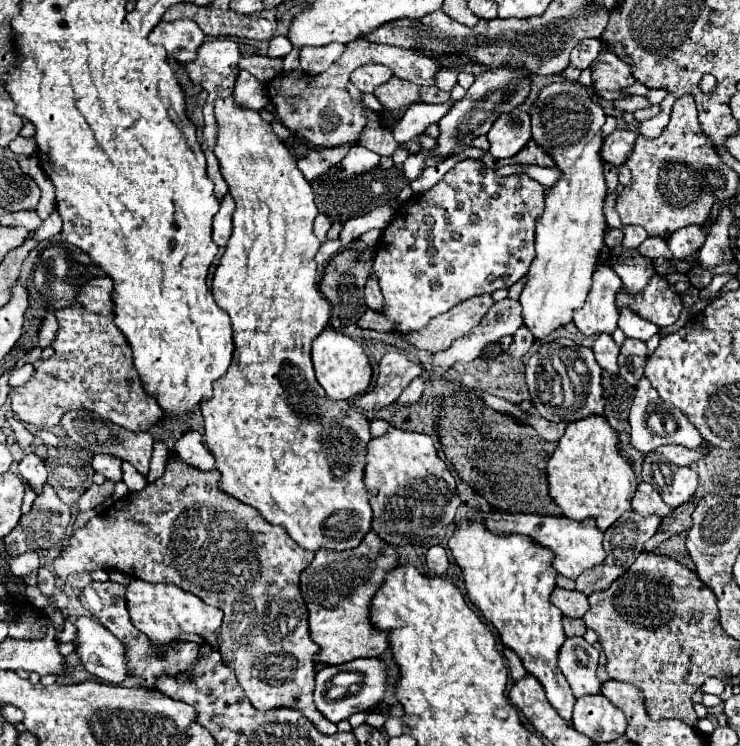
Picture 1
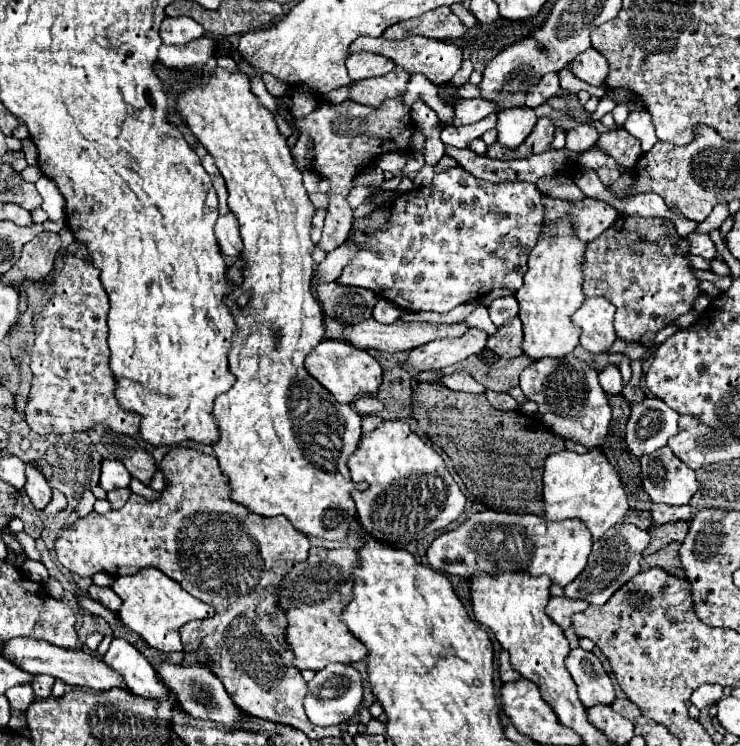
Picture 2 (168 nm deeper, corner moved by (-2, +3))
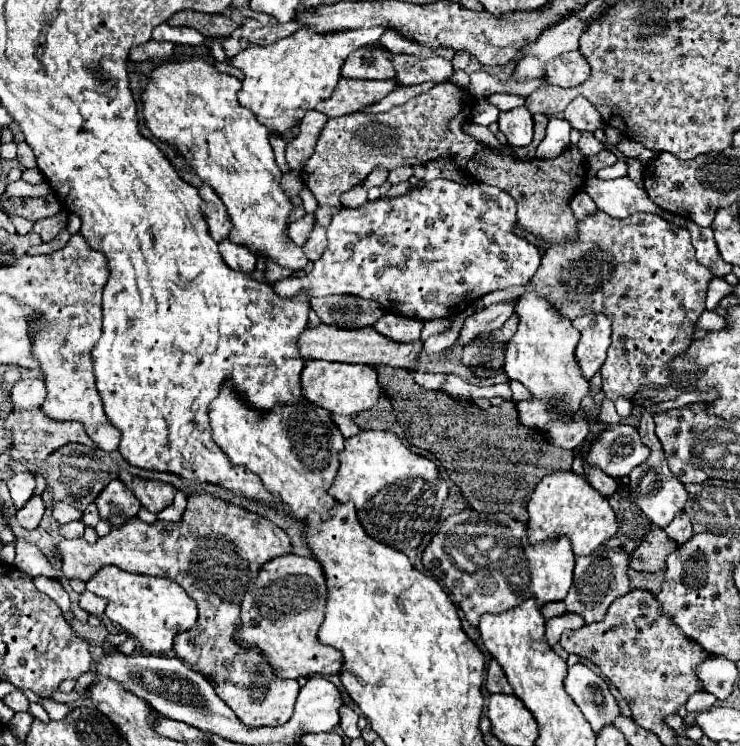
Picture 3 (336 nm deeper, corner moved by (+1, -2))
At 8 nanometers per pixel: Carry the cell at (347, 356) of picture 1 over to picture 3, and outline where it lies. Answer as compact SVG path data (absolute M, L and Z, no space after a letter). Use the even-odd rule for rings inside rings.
M308 360L302 370L302 392L308 402L332 412L352 416L362 410L370 410L380 398L380 386L376 382L376 370L368 364L332 364L324 360Z

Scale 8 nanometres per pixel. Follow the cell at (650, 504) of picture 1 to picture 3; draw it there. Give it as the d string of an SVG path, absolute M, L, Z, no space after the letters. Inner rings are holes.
M678 512L678 514L674 516L674 520L672 520L664 530L666 530L666 534L668 534L672 540L678 542L678 546L684 546L684 544L694 536L690 518L688 518L684 512Z

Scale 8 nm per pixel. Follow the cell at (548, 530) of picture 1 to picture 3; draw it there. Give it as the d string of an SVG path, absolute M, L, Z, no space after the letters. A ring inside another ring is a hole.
M448 516L422 554L422 564L428 574L444 582L462 608L470 626L478 628L482 614L500 614L522 604L526 598L536 598L538 608L548 602L566 598L572 586L574 552L568 538L558 538L546 544L528 544L526 526L508 518L508 526L486 520L484 524L458 522L458 516ZM508 530L508 538L506 538ZM502 540L500 552L490 552Z

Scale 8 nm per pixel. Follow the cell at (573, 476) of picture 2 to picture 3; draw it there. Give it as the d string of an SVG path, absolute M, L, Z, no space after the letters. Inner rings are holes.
M554 472L542 478L542 482L536 486L534 494L528 500L526 510L530 516L526 522L528 526L526 540L530 544L566 536L576 556L590 556L598 546L608 542L618 530L618 522L608 500L600 498L600 494L574 472Z

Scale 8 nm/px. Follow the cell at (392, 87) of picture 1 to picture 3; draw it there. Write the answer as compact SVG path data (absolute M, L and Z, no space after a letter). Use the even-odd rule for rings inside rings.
M340 78L334 94L328 100L322 100L316 110L328 118L338 118L352 114L364 106L380 102L384 96L394 90L394 80L350 80Z

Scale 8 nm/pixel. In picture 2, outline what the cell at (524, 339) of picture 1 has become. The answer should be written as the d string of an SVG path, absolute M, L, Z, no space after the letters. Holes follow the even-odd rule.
M515 317L507 325L499 327L493 337L489 337L487 347L491 351L495 351L499 357L509 359L509 357L519 357L521 355L521 351L523 351L521 343L523 343L523 325Z

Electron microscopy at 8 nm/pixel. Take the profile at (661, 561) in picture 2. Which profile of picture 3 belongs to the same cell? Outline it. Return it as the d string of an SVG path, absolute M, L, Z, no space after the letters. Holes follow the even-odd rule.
M628 570L628 578L632 590L652 590L652 594L658 594L662 588L662 574L638 574L636 570Z

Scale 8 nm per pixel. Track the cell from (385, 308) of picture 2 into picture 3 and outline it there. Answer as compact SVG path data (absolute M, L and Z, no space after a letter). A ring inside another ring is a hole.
M384 314L376 324L376 332L394 342L414 342L420 338L422 322L398 314Z

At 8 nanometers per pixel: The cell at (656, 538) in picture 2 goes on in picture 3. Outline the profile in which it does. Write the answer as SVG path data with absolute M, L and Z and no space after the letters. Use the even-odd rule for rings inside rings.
M650 530L642 544L632 552L630 568L638 572L662 572L666 566L666 556L672 554L678 544L666 536L664 530Z

